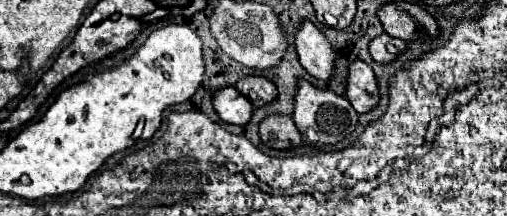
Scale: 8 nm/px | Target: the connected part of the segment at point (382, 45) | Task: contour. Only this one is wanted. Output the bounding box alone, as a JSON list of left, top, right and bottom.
[369,33,405,63]

